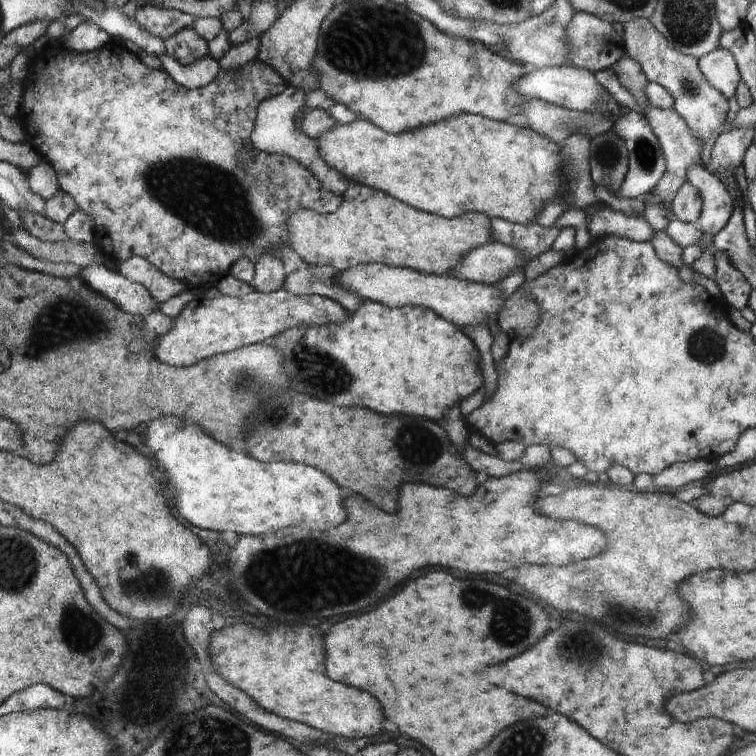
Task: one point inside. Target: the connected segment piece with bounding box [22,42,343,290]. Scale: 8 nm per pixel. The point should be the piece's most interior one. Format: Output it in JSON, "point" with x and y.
{"point":[156,165]}

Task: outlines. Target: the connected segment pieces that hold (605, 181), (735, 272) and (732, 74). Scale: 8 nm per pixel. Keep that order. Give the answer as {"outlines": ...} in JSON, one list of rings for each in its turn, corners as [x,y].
{"outlines":[[[[614,130],[592,139],[589,166],[594,184],[618,193],[629,169],[628,153],[624,141]]],[[[715,253],[713,281],[720,289],[722,300],[728,301],[730,306],[738,310],[749,306],[749,294],[753,288],[726,253]]],[[[719,47],[697,61],[702,76],[710,86],[721,92],[727,99],[732,98],[741,80],[734,55],[729,50]]]]}

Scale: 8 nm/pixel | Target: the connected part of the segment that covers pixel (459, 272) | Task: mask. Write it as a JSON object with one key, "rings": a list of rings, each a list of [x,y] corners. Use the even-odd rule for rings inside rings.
{"rings":[[[496,241],[471,250],[450,275],[475,283],[495,285],[516,269],[525,272],[524,268],[531,260],[530,257],[523,257],[513,246]]]}

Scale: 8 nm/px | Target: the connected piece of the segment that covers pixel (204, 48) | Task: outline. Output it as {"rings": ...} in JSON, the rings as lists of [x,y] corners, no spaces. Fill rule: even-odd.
{"rings":[[[192,28],[182,29],[164,44],[167,55],[183,65],[192,64],[209,54],[207,42]]]}

